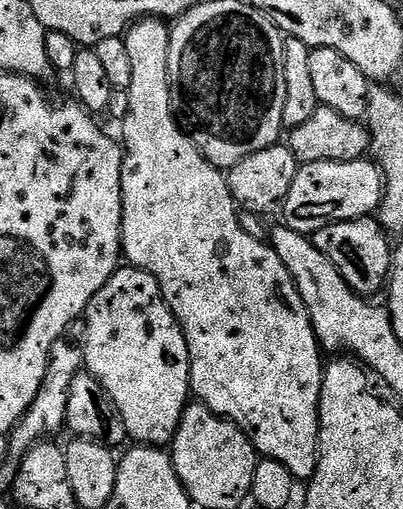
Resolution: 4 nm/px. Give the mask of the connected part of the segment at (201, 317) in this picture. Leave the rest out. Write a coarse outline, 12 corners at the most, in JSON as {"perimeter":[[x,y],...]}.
{"perimeter":[[170,28],[123,35],[122,256],[190,392],[297,481],[325,365],[306,302],[172,110]]}

